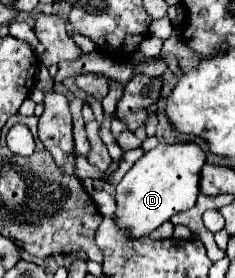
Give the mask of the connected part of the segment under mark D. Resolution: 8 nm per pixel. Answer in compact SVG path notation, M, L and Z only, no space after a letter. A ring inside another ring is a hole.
M196 143L156 145L138 159L124 179L116 185L114 223L120 231L128 231L130 239L140 239L158 229L172 215L196 205L200 193L200 169L204 167L204 151Z

